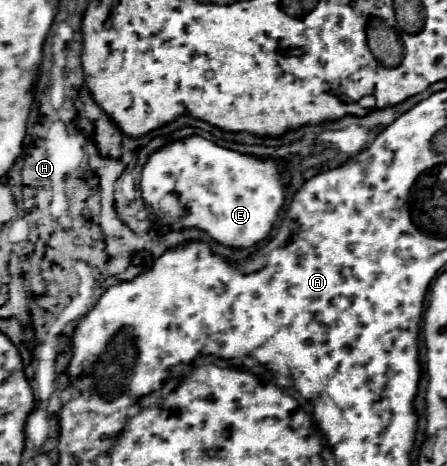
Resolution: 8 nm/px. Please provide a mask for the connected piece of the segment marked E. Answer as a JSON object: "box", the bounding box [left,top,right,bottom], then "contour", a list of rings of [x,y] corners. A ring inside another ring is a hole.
{"box":[140,136,288,248],"contour":[[[192,136],[154,152],[142,170],[140,188],[150,212],[156,212],[164,194],[176,192],[180,196],[184,214],[178,222],[170,222],[170,226],[196,226],[206,230],[220,244],[246,248],[268,236],[278,210],[284,204],[286,182],[288,174],[282,162],[238,154],[200,136]]]}

